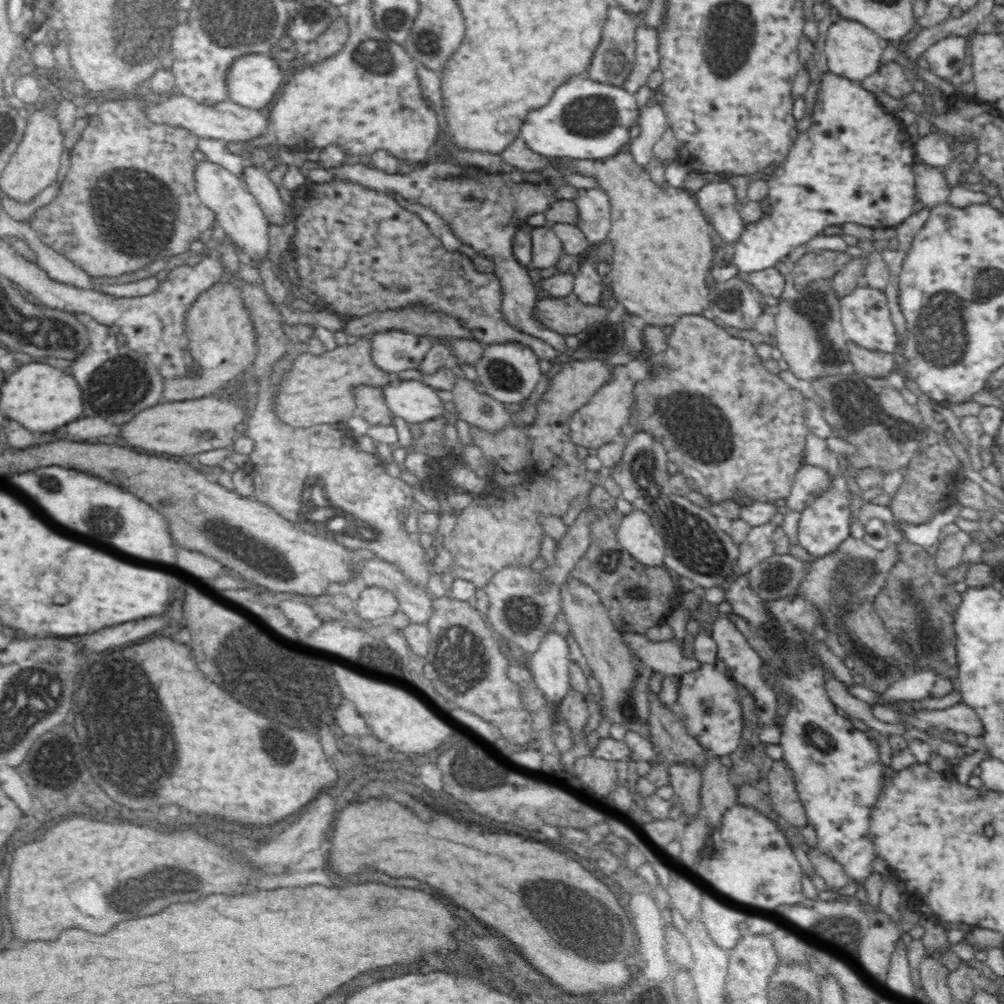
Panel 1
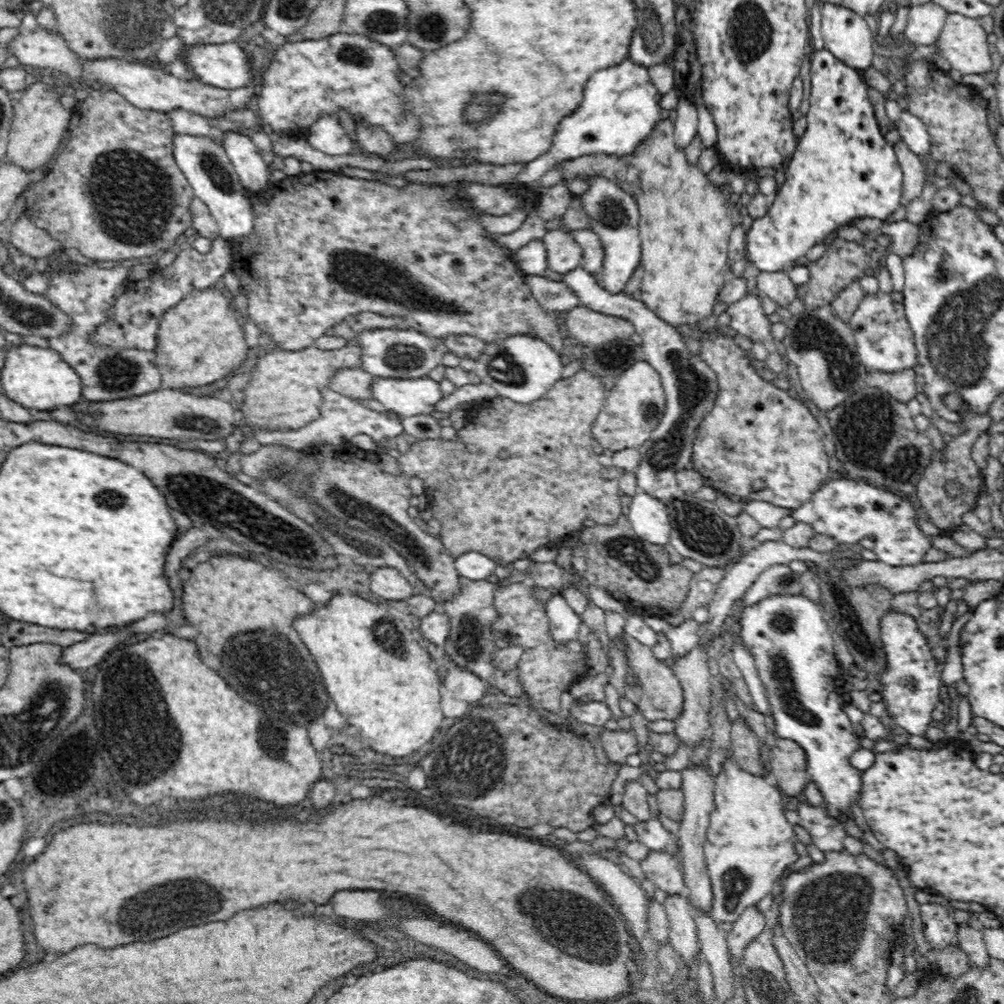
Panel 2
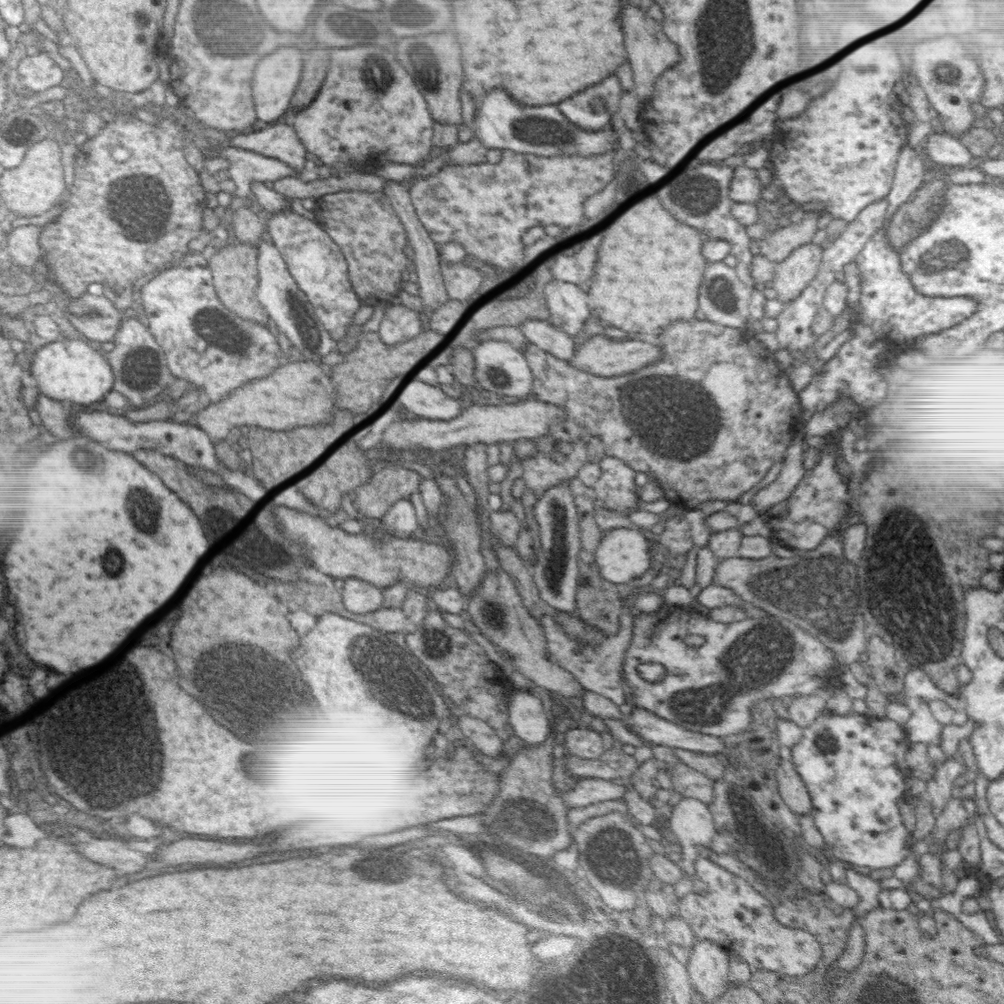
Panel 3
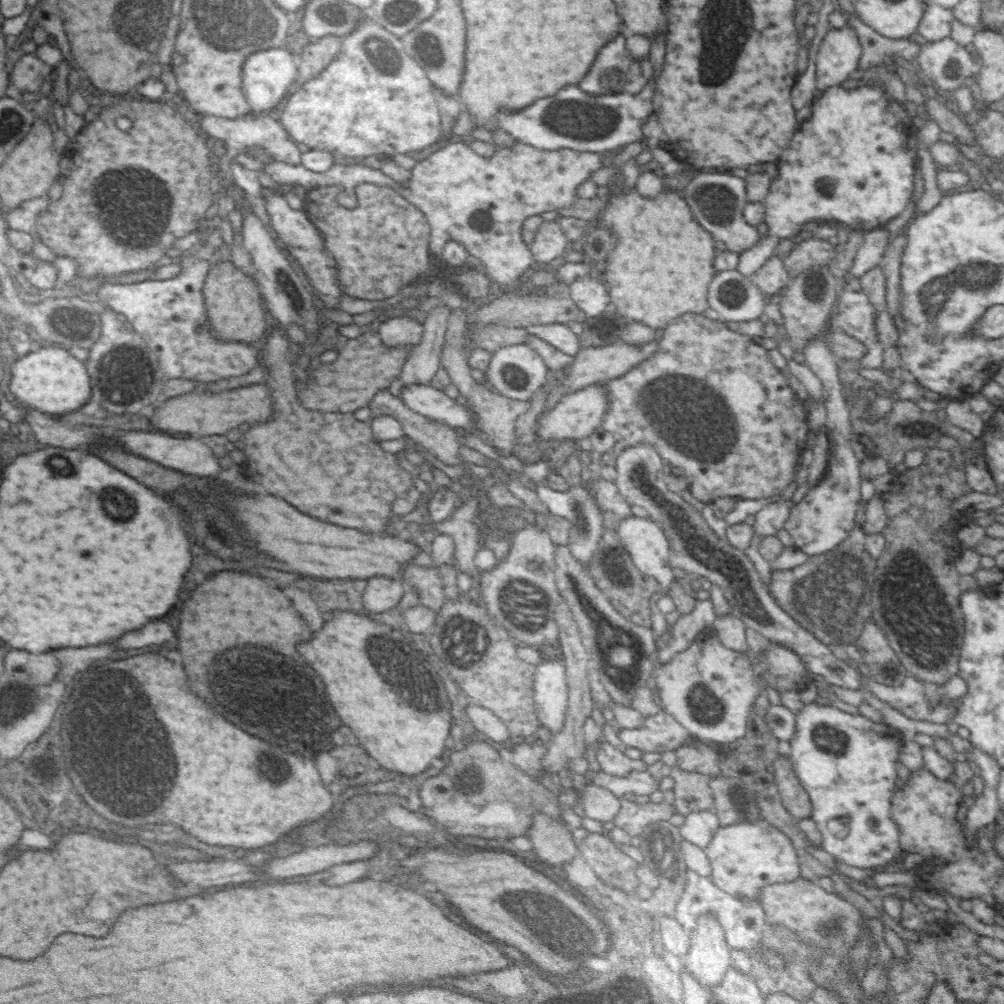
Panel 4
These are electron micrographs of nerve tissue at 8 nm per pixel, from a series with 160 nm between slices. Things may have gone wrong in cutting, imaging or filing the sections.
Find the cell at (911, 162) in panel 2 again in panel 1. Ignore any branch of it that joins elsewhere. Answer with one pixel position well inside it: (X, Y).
(932, 189)

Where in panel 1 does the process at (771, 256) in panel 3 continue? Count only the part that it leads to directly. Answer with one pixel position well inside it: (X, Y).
(818, 265)

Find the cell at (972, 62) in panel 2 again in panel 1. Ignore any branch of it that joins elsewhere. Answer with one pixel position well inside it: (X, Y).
(995, 75)

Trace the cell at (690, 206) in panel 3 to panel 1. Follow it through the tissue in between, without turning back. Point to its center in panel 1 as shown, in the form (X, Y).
(717, 201)

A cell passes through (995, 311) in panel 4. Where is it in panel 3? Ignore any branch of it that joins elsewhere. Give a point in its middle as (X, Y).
(892, 313)

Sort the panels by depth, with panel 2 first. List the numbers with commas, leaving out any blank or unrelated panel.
2, 1, 4, 3

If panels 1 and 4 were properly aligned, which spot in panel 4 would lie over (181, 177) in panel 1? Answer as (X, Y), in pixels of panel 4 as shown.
(185, 170)

